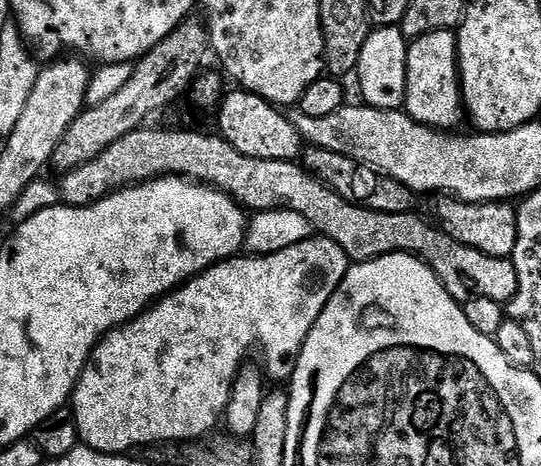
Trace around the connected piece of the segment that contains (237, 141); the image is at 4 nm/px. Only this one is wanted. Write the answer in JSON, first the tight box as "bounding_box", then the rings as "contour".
{"bounding_box":[218,92,305,162],"contour":[[[228,92],[218,106],[218,136],[226,139],[233,147],[237,147],[241,155],[249,155],[253,159],[298,162],[304,152],[305,142],[290,116],[256,93],[238,92]]]}

